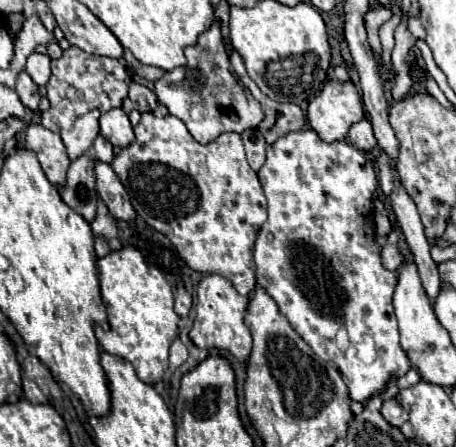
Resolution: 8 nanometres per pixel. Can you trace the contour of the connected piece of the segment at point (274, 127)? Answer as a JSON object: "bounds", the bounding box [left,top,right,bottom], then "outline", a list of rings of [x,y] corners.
{"bounds":[230,52,306,144],"outline":[[[238,52],[232,54],[230,64],[232,64],[236,76],[252,92],[252,96],[260,102],[260,106],[264,110],[264,120],[260,122],[260,126],[256,130],[260,130],[266,144],[272,144],[280,136],[284,136],[288,132],[302,130],[306,126],[306,116],[304,116],[304,112],[302,112],[302,108],[298,104],[294,104],[294,102],[274,102],[252,82],[252,78],[248,76],[248,72],[244,68],[244,62],[238,56]]]}

